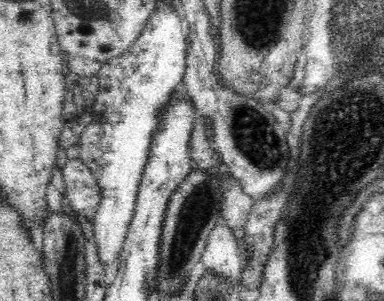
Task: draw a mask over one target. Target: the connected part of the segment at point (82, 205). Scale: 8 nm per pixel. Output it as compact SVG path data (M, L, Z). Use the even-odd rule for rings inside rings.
M80 157L67 160L62 169L66 197L75 214L94 221L101 203L101 188Z

